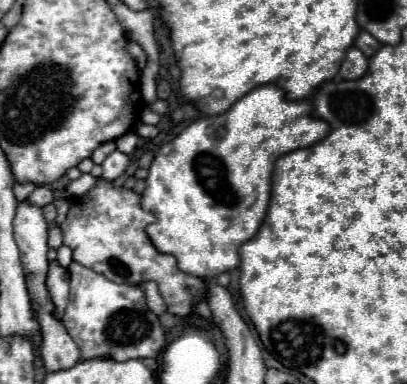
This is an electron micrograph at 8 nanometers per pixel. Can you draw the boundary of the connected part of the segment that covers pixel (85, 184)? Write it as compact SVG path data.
M82 174L78 180L74 180L74 182L70 182L70 184L66 186L66 192L68 192L70 196L74 196L74 198L80 198L80 196L84 196L94 184L96 184L96 178L94 178L92 174Z

